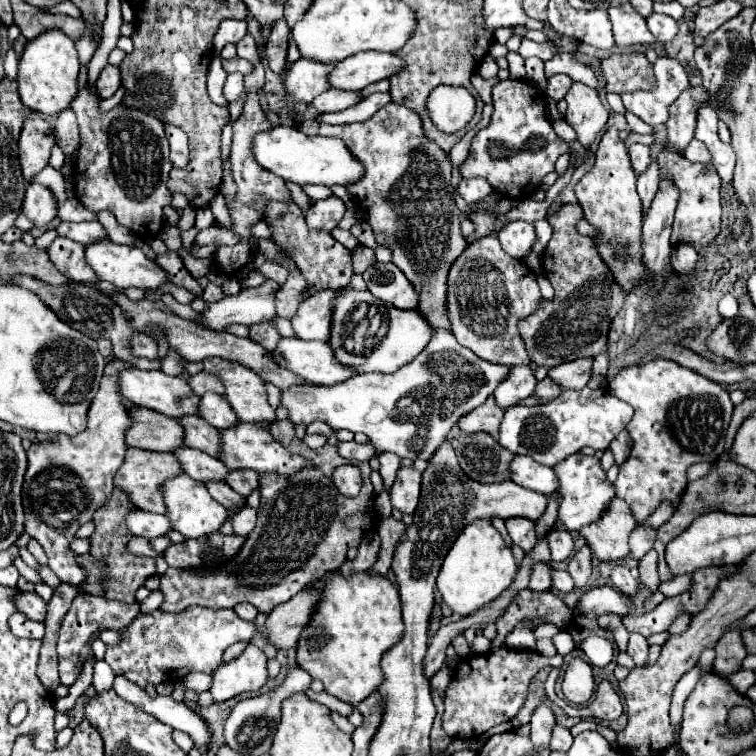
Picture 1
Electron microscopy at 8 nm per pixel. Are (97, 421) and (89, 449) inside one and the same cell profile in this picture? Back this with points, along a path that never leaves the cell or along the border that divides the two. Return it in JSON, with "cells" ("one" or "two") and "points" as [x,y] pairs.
{"cells":"one","points":[[93,433]]}

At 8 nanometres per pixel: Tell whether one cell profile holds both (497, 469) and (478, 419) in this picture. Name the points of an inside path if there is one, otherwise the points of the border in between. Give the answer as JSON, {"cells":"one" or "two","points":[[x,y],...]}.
{"cells":"two","points":[[459,424],[459,426],[461,427],[461,431],[465,431],[466,433],[486,432],[489,433],[496,441],[499,441]]}

